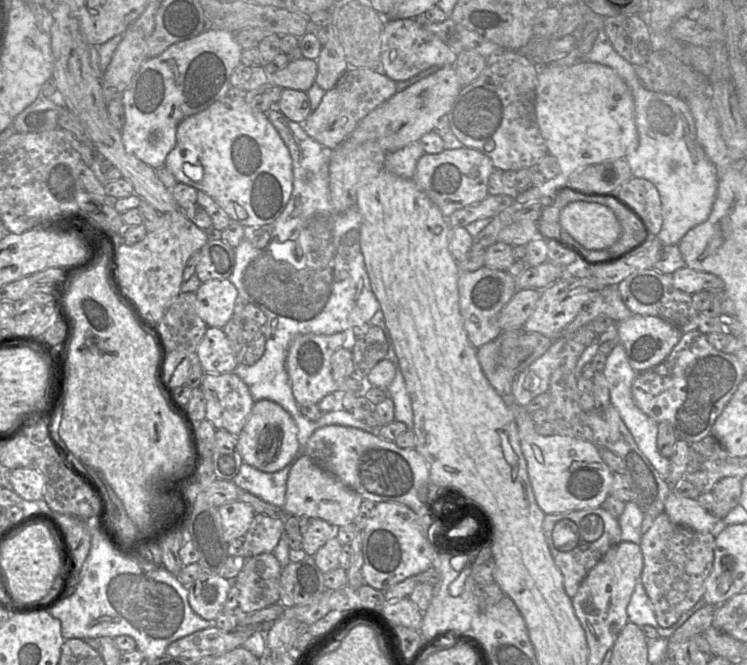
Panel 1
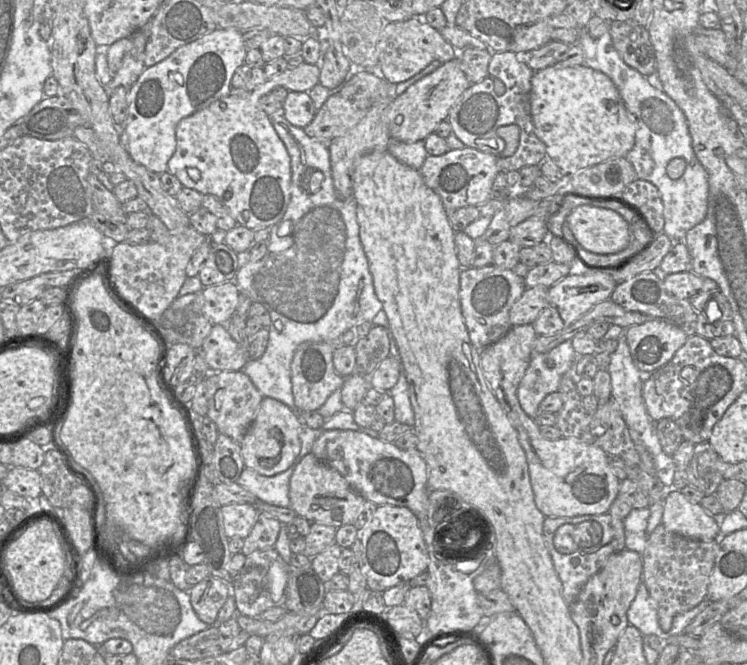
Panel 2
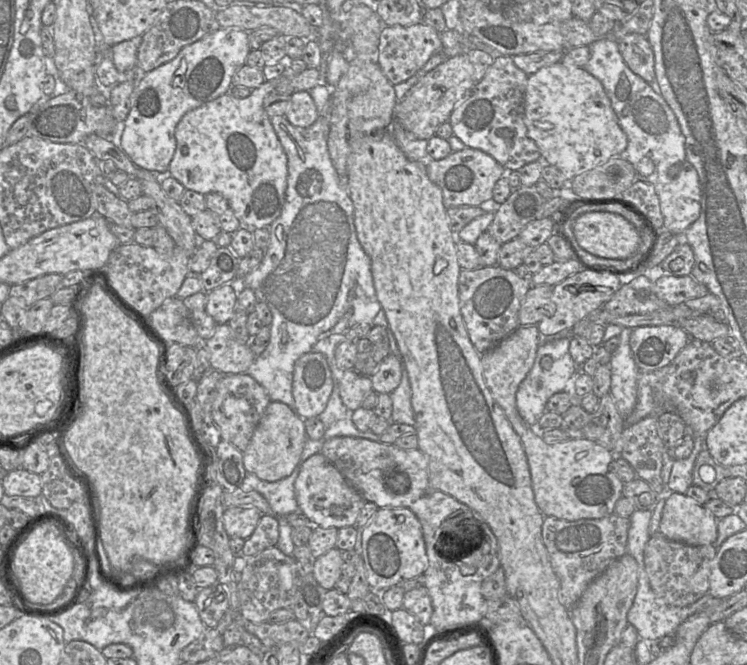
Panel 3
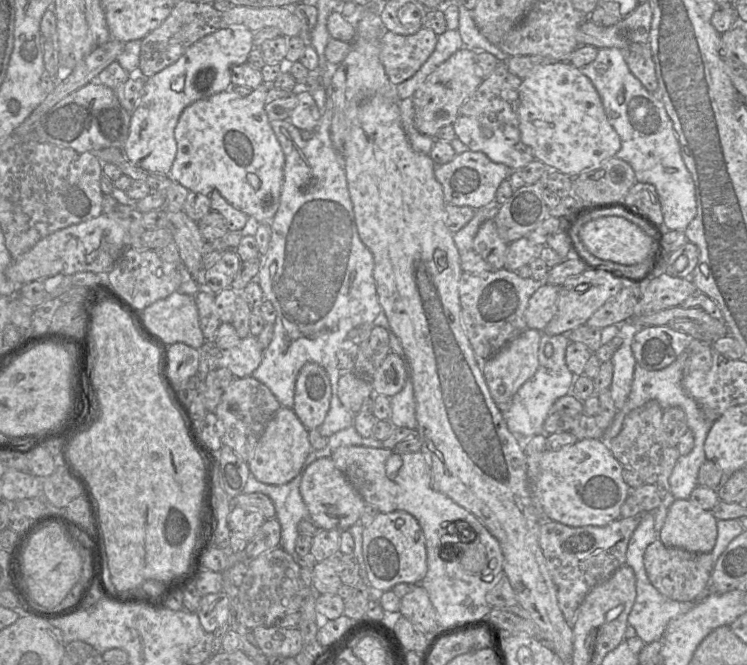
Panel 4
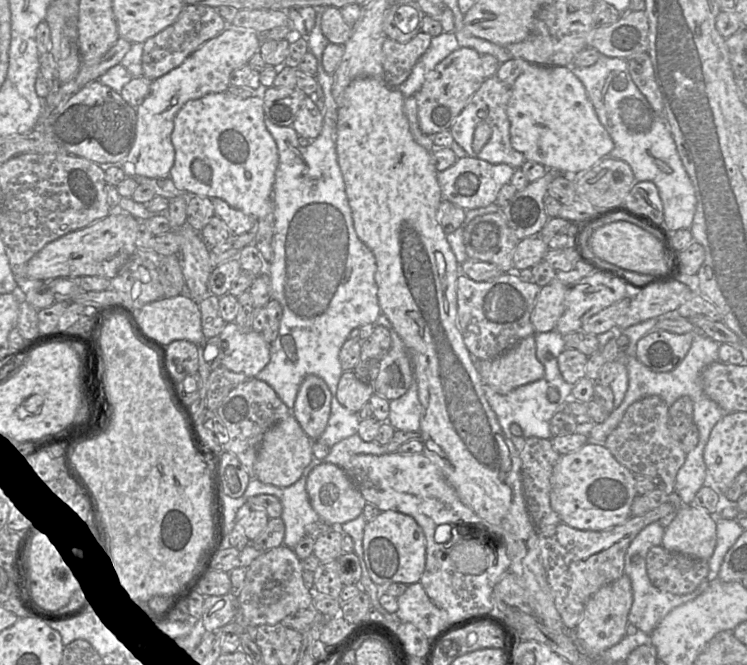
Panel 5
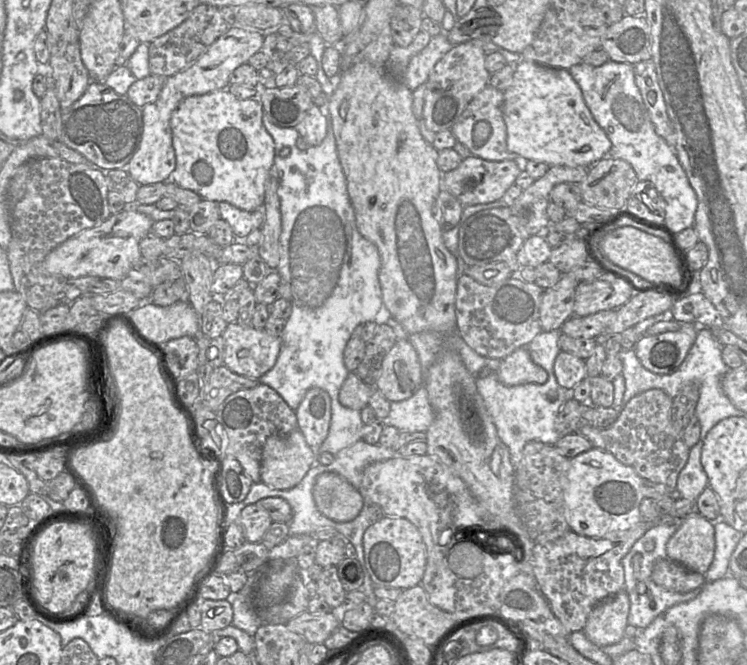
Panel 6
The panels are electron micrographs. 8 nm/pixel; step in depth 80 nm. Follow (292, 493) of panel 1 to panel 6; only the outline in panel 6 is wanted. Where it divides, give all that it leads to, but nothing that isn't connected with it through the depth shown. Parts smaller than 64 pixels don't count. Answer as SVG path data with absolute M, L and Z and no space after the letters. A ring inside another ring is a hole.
M324 472L317 476L313 498L320 513L336 522L355 519L364 505L360 491L334 472Z

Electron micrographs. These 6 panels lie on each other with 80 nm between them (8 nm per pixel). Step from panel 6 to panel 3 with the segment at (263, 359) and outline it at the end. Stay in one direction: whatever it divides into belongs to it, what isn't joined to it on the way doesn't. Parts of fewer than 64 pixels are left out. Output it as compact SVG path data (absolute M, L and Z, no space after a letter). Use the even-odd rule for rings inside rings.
M227 323L216 324L213 335L204 344L210 352L211 368L222 374L245 373L256 357L247 343L240 342L234 337Z

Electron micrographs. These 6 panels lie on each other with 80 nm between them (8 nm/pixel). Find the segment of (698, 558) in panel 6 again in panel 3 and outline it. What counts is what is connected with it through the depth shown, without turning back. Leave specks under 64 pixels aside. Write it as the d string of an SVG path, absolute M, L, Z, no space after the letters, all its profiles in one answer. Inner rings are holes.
M672 492L666 500L659 531L669 540L691 546L714 544L718 519L685 494Z

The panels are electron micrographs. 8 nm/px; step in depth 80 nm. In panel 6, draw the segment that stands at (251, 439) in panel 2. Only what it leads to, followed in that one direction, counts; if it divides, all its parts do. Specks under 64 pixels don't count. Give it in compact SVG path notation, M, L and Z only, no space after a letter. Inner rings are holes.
M297 428L286 436L271 435L262 449L261 481L275 488L286 490L296 486L317 461L317 450L312 448Z

